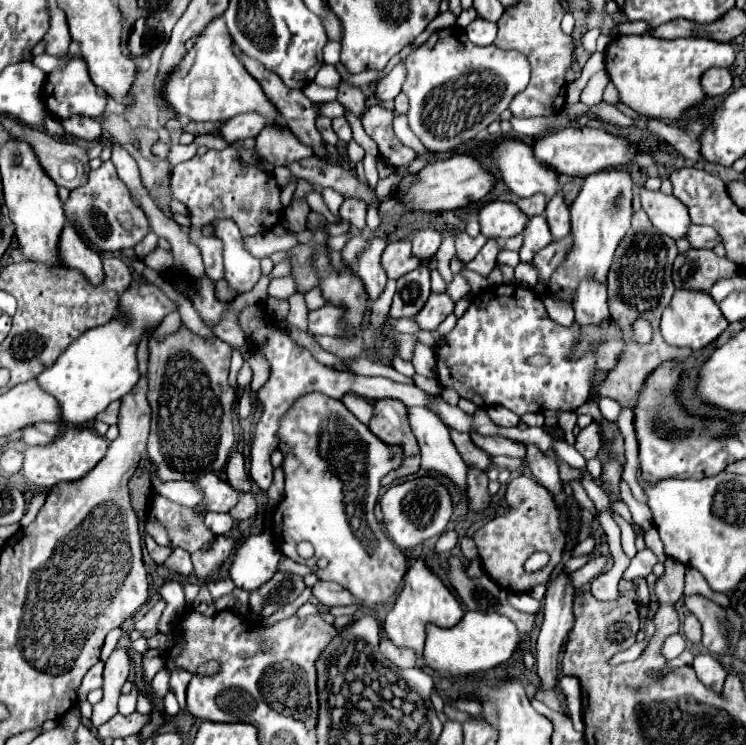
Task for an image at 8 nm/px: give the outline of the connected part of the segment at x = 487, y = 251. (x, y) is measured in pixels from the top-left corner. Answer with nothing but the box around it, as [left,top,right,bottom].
[466,239,500,277]

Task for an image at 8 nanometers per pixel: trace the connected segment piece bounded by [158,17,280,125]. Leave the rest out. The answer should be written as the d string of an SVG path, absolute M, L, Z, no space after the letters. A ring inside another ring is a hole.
M220 17L212 21L194 47L186 51L180 67L176 67L176 71L172 71L172 75L160 85L158 95L166 101L170 111L178 117L188 117L190 121L224 123L242 113L258 113L264 115L266 125L280 125L280 113L272 107L260 83L236 59L232 47L234 43L226 31L224 19Z

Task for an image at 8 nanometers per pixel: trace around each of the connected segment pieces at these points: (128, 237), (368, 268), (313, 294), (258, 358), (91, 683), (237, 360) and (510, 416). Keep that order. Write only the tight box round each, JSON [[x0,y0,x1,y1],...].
[[64,161,150,253],[356,237,388,301],[306,287,328,311],[246,353,270,393],[76,663,104,707],[229,348,244,389],[486,407,520,427]]

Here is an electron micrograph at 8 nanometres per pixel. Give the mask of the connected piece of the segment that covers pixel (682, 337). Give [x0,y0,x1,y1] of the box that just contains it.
[662,291,728,349]

